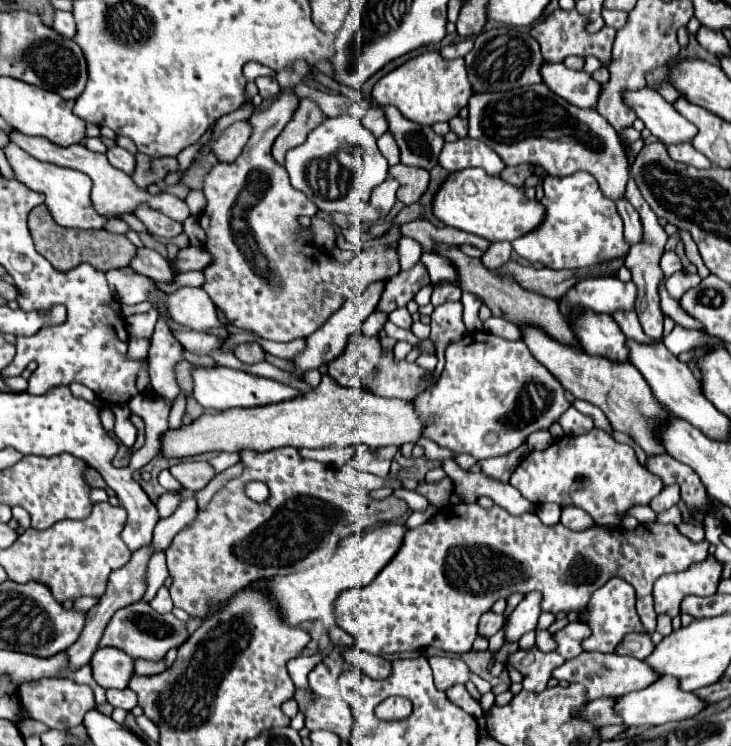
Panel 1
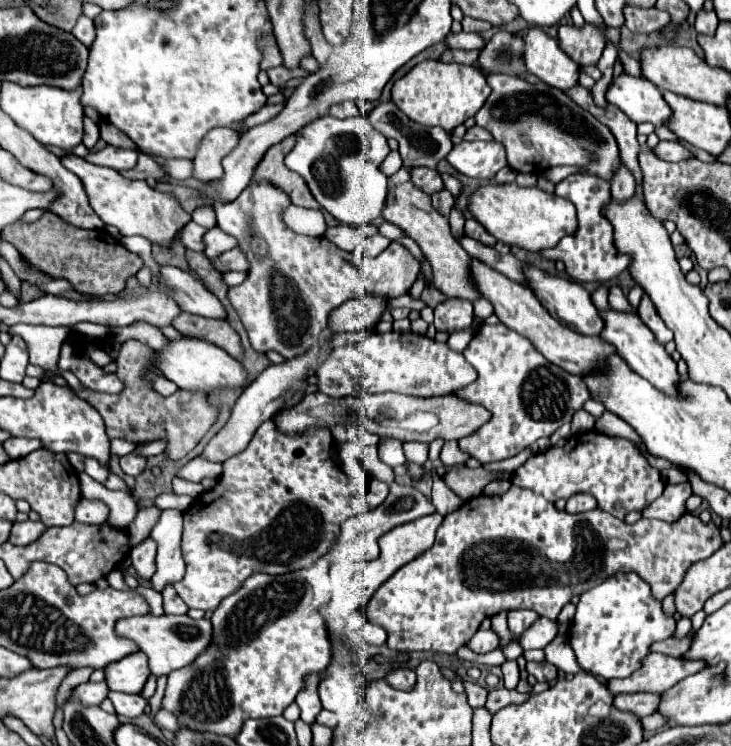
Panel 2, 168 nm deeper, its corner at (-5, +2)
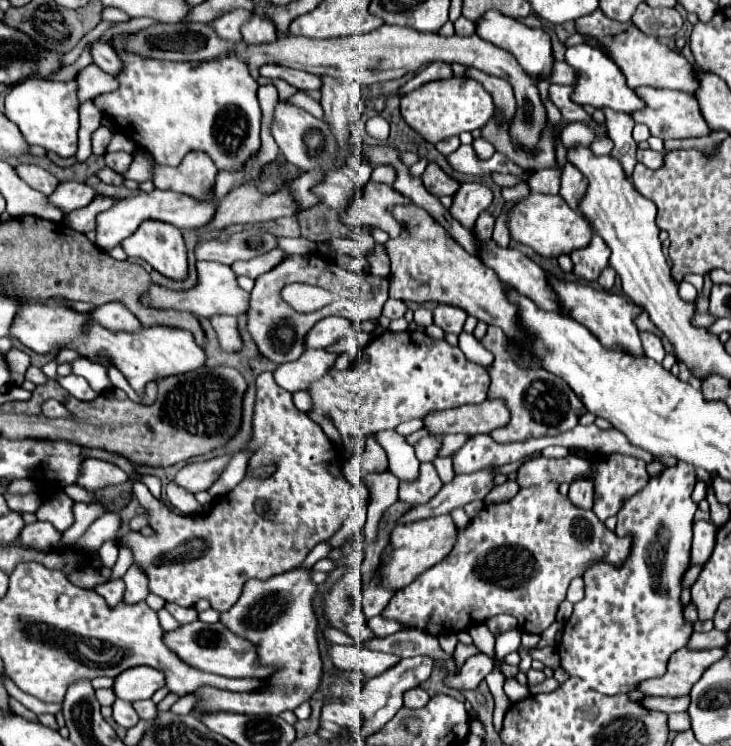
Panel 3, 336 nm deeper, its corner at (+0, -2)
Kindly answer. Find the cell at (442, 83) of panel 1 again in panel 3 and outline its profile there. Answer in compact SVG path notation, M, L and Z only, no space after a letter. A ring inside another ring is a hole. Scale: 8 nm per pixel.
M451 77L443 81L431 81L423 87L401 97L401 115L409 127L423 135L429 143L439 143L463 131L483 129L483 125L493 117L495 103L493 97L473 79Z

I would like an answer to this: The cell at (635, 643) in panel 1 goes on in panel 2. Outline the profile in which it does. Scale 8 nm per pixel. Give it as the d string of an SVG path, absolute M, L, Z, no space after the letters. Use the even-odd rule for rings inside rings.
M692 633L686 635L684 639L674 639L674 637L670 637L670 639L664 639L664 641L656 641L656 645L652 645L652 651L664 653L664 655L672 655L672 657L680 657L680 653L688 651L688 647L690 647L690 637L692 637Z

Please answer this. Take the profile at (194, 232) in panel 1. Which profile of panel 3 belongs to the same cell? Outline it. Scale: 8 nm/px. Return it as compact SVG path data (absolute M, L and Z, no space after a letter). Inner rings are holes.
M199 261L197 273L199 273L199 283L195 289L191 289L191 291L169 291L165 287L151 285L151 289L143 297L143 301L155 309L177 309L177 311L189 311L193 315L203 315L203 317L213 317L213 315L237 317L237 315L247 313L251 295L237 285L237 277L227 265L221 265L215 261Z

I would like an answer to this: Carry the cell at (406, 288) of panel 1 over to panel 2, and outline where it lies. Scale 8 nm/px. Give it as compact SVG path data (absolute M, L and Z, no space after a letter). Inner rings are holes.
M366 295L362 299L350 299L330 313L328 331L344 333L344 331L368 331L372 329L382 313L388 309L388 301L380 295Z

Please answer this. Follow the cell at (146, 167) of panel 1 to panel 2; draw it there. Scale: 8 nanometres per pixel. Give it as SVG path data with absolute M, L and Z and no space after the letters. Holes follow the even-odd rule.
M140 153L138 165L134 169L128 169L122 173L126 179L168 179L168 173L160 163L156 163L152 157Z

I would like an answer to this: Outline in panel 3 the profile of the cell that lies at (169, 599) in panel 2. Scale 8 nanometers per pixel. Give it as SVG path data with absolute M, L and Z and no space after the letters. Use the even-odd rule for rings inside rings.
M167 603L165 609L179 621L179 623L193 623L197 619L195 607L179 607L175 603Z

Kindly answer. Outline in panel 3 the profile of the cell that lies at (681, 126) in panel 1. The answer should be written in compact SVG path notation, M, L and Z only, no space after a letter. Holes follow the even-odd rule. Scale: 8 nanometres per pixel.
M575 45L575 47L567 49L565 61L569 67L575 69L575 75L577 75L577 81L575 81L573 93L571 93L571 99L577 105L593 105L599 109L609 107L609 109L623 111L623 113L633 113L637 109L643 109L643 101L635 95L633 89L627 87L625 77L619 71L619 67L599 49L593 49L589 45Z

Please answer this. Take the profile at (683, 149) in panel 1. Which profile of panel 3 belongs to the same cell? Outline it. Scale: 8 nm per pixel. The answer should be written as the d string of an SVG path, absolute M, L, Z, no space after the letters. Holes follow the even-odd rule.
M637 149L637 161L649 169L659 169L663 163L663 153L657 153L653 149Z

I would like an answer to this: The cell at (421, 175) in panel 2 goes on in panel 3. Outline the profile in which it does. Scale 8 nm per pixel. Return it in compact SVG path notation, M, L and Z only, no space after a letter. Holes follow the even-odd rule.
M429 163L427 171L423 173L423 183L427 185L427 191L437 195L437 197L443 197L443 195L453 195L457 193L459 189L459 181L451 179L437 163Z

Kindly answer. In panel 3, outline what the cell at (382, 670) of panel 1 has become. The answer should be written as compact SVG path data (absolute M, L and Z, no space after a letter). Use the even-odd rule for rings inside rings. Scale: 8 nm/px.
M415 687L415 689L409 689L405 695L403 695L403 701L405 701L405 707L409 709L421 709L427 705L431 697L421 689L421 687Z

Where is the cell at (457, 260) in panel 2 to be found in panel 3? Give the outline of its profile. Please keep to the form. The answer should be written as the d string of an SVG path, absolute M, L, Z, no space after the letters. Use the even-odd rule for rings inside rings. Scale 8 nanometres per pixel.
M369 181L363 189L353 197L351 205L339 215L339 221L347 225L369 225L383 229L389 237L399 237L401 225L387 211L391 205L411 203L407 197L399 195L391 185Z

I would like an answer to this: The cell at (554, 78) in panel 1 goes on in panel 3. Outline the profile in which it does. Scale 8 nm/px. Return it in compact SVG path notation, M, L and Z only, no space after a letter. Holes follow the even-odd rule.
M487 11L483 17L479 17L479 21L475 21L477 25L477 35L509 53L515 55L517 63L525 69L527 75L531 77L541 77L541 75L549 75L551 67L553 67L553 51L551 51L551 41L549 35L543 29L531 29L527 25L523 25L517 19L511 19L499 11Z

